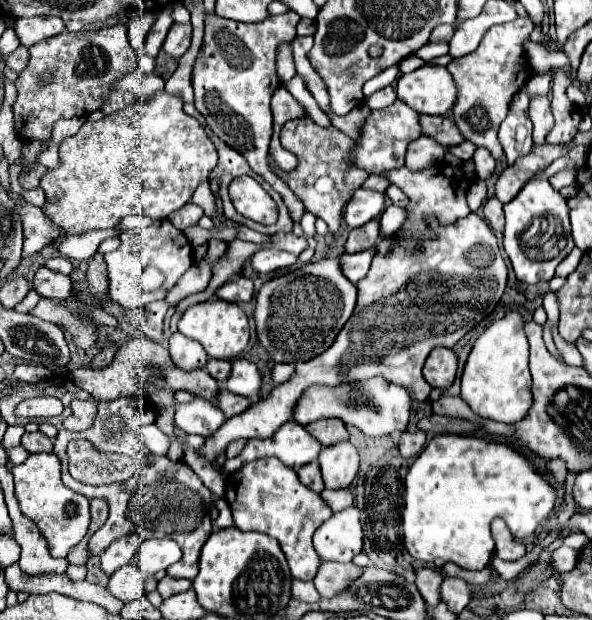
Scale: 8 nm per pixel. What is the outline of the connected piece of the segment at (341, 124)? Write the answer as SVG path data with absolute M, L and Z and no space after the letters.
M359 105L359 107L355 107L349 115L345 115L345 117L337 117L337 115L331 115L331 113L329 113L329 117L331 117L331 123L333 123L337 129L341 129L345 135L349 135L349 137L359 137L359 135L361 135L359 131L361 131L365 119L369 117L369 113L371 113L371 109L369 109L367 105Z

